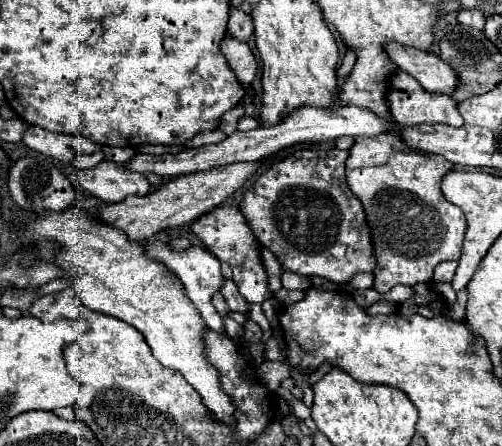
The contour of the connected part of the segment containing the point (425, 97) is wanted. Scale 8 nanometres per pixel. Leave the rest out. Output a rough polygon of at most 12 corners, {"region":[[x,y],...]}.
{"region":[[393,72],[387,108],[395,122],[461,126],[447,94]]}

